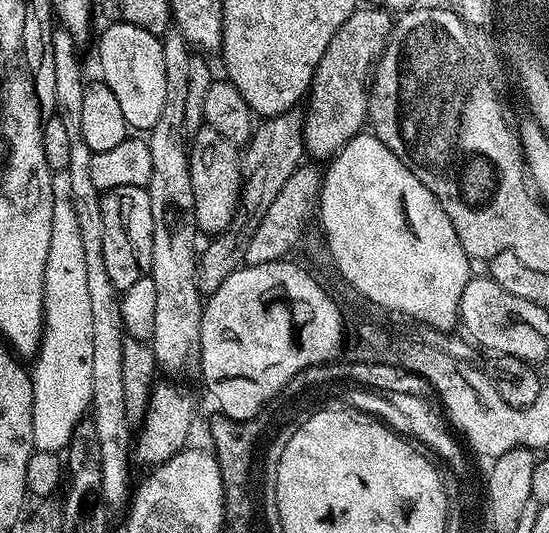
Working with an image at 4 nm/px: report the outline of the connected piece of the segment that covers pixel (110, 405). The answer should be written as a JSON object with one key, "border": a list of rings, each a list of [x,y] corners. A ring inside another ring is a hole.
{"border":[[[56,27],[53,28],[52,33],[52,97],[56,100],[56,109],[54,109],[55,116],[62,119],[62,123],[66,126],[66,132],[70,135],[70,163],[67,167],[67,172],[72,174],[72,201],[74,203],[74,211],[78,215],[78,229],[82,231],[82,247],[86,254],[86,288],[90,294],[90,316],[94,318],[94,364],[92,373],[92,382],[90,387],[92,388],[92,403],[90,406],[90,421],[93,426],[94,432],[94,444],[96,446],[96,452],[100,454],[100,474],[102,475],[102,487],[100,488],[100,496],[109,510],[116,509],[120,504],[127,502],[130,497],[130,485],[128,489],[128,457],[130,461],[130,450],[134,445],[134,429],[131,429],[130,418],[126,415],[126,394],[122,388],[122,351],[124,350],[124,343],[126,340],[126,332],[123,323],[123,316],[120,314],[121,298],[118,296],[118,291],[114,287],[114,283],[110,283],[110,274],[106,271],[106,259],[102,259],[102,209],[98,200],[98,191],[94,187],[94,183],[90,180],[90,159],[92,158],[93,151],[90,147],[86,147],[86,143],[82,139],[82,91],[86,84],[86,76],[80,70],[80,61],[76,58],[77,46],[74,44],[72,36],[66,32],[66,30]]]}

